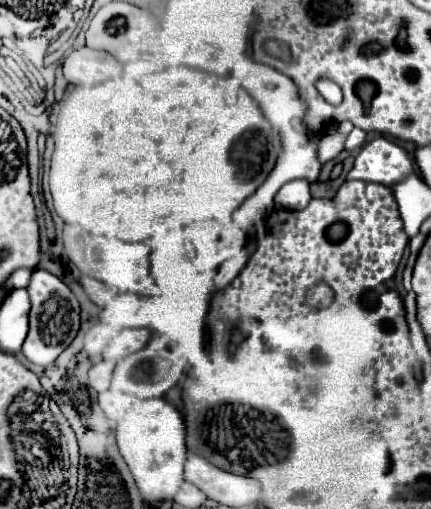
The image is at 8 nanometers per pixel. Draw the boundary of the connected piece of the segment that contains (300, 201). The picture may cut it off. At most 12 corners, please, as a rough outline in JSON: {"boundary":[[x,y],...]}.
{"boundary":[[288,181],[274,197],[276,207],[306,207],[308,181]]}

